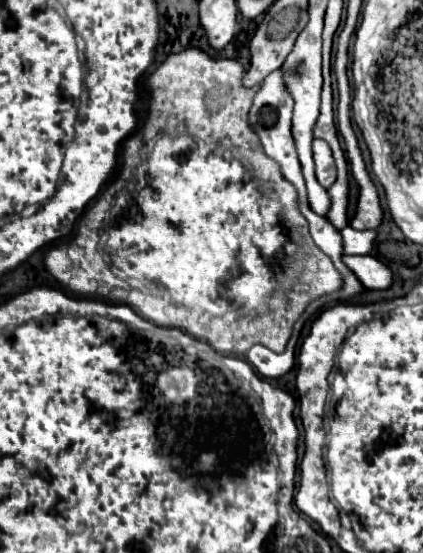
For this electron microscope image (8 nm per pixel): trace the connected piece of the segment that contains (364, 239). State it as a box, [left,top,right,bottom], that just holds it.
[339,227,375,255]

